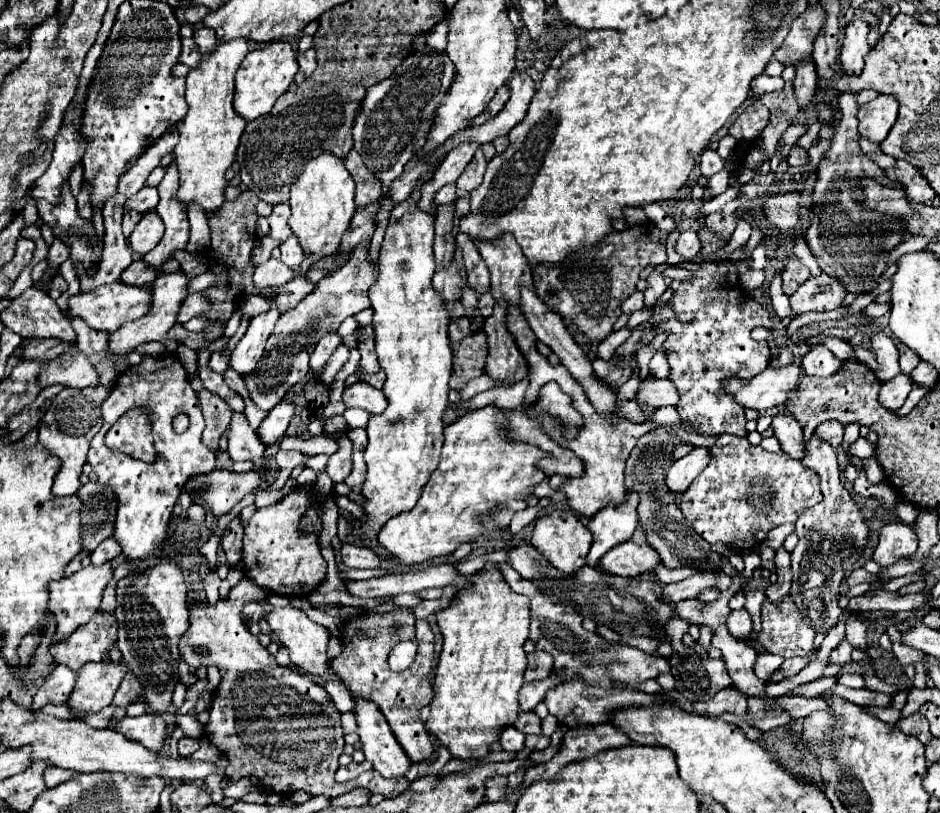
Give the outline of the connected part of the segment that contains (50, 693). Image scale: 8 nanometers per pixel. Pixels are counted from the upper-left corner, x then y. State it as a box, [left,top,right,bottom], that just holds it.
[32,665,76,709]

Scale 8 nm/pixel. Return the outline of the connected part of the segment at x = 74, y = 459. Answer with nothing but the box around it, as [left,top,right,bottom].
[38,387,110,495]

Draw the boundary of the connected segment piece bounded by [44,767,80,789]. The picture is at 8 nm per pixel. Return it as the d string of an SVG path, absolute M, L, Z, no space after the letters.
M50 767L50 769L46 769L44 779L46 779L46 785L52 789L52 787L58 787L60 783L70 781L70 779L74 779L74 777L78 777L78 775L80 775L80 773L74 773L74 771L68 771L68 769Z

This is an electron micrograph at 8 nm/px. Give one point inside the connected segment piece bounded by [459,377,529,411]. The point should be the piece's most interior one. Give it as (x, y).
(510, 398)

